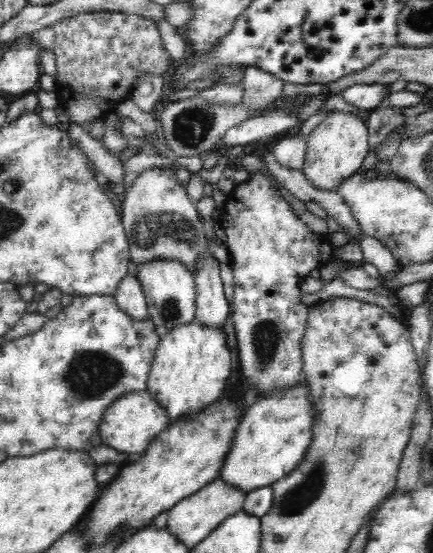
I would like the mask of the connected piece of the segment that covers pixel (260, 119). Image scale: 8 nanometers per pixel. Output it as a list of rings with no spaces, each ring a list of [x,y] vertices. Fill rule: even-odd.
[[[285,110],[269,112],[247,119],[243,123],[228,129],[218,142],[216,149],[225,151],[236,145],[247,145],[255,141],[263,141],[273,137],[276,133],[285,133],[285,130],[299,125],[299,118],[295,114],[287,114]]]

